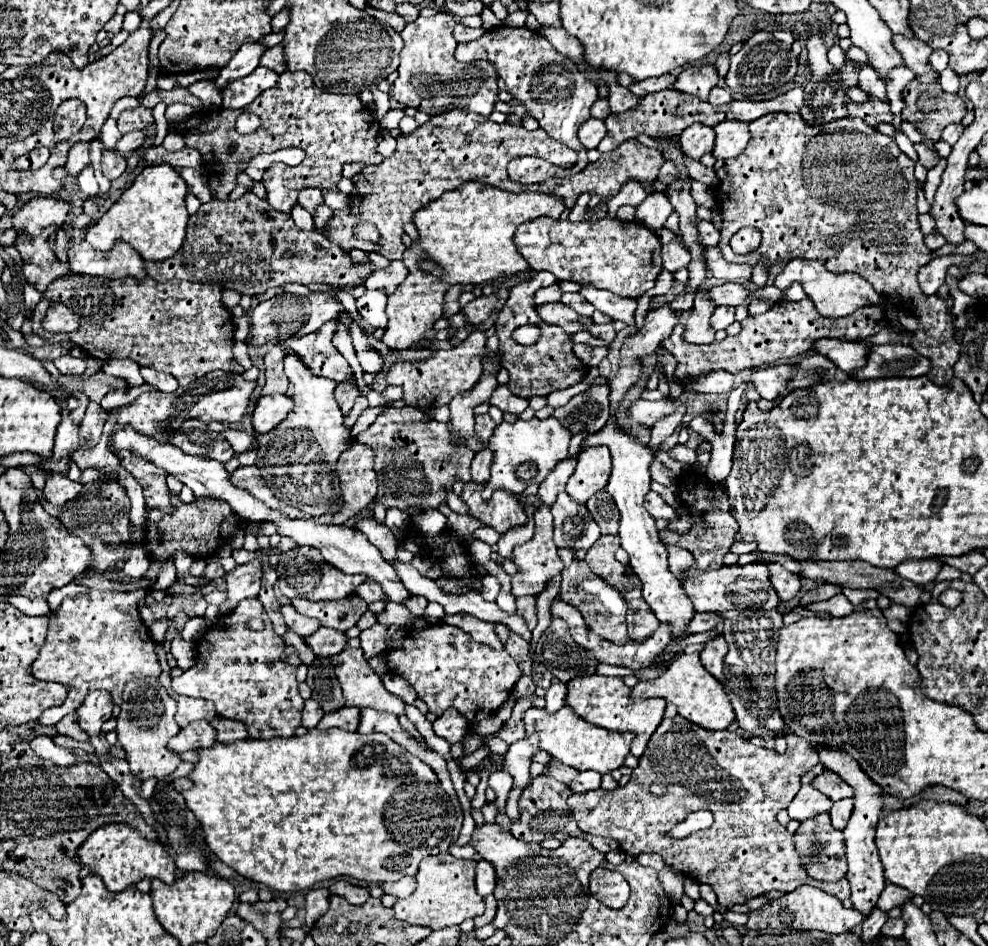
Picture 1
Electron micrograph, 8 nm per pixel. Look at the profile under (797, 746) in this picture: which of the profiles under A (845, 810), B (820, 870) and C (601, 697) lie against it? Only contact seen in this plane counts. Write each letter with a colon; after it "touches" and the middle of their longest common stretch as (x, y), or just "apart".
A: apart
B: touches (805, 868)
C: touches (645, 747)

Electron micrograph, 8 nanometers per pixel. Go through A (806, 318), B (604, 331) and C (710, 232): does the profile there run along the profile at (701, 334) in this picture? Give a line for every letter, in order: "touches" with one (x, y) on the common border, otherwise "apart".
A: touches (691, 342)
B: apart
C: apart

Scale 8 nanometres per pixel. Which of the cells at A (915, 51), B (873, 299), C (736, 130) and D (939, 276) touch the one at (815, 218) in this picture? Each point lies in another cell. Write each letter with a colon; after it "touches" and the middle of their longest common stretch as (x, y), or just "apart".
A: apart
B: touches (840, 273)
C: touches (745, 146)
D: touches (918, 281)

